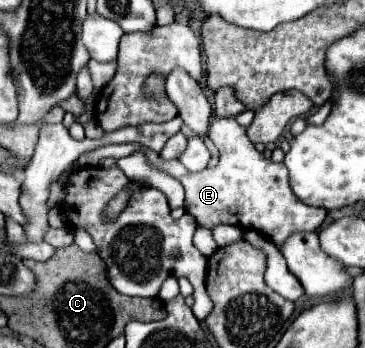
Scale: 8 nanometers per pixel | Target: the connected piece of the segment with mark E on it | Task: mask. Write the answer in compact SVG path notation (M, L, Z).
M214 120L210 126L210 138L220 150L220 162L216 168L206 168L198 174L188 172L186 168L180 168L180 160L162 160L156 152L148 150L142 144L112 144L112 146L102 146L90 152L84 152L78 158L78 164L84 166L96 166L102 158L112 156L112 158L122 158L132 154L134 150L144 150L146 158L160 170L168 172L186 190L186 212L196 218L196 224L202 228L216 228L220 224L230 224L230 226L240 226L242 230L256 230L258 234L264 234L270 242L276 246L282 246L288 236L294 232L316 232L324 218L326 210L324 208L312 208L308 204L302 204L294 192L290 190L288 184L288 168L284 162L272 162L264 160L264 154L254 148L250 138L246 136L244 128L232 120Z

